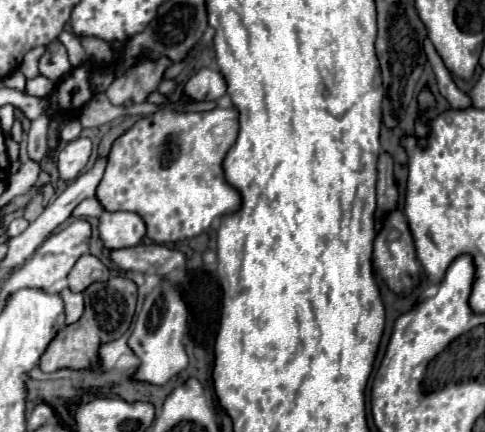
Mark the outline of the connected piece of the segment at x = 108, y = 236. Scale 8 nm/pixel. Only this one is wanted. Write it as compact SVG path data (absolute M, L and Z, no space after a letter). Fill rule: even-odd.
M104 211L100 215L98 237L100 237L106 251L134 247L142 241L144 235L146 235L146 225L144 225L142 217L138 217L136 213Z

